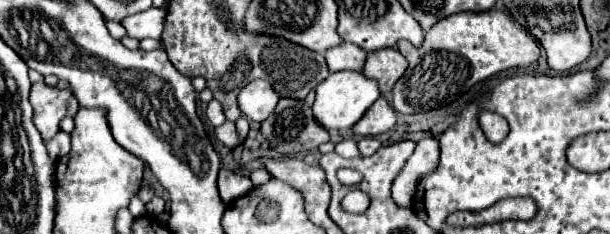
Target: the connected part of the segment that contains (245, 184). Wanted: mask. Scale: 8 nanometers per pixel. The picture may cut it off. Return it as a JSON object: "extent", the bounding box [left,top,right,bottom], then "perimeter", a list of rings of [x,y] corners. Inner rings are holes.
{"extent":[217,168,253,204],"perimeter":[[[225,168],[219,170],[217,186],[219,186],[219,196],[221,196],[221,200],[225,204],[233,202],[235,198],[247,194],[253,188],[253,184],[251,184],[251,180],[247,176],[241,176],[237,172],[229,172]]]}

